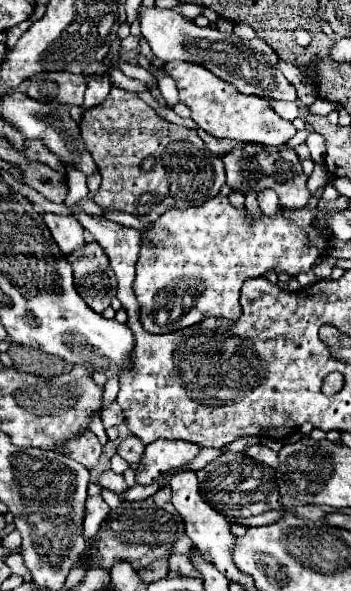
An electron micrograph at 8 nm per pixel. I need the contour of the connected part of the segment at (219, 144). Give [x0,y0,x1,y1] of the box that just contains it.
[198,130,242,156]

